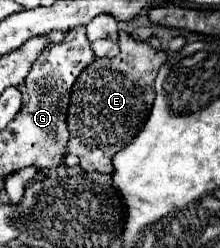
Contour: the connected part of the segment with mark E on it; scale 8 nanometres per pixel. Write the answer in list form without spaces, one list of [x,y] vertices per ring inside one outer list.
[[[120,32],[120,54],[116,58],[98,58],[80,74],[76,90],[72,92],[72,106],[68,110],[70,142],[68,152],[80,158],[84,172],[112,174],[112,154],[122,150],[144,126],[154,102],[154,78],[166,60],[166,52],[150,48],[146,42],[130,38]]]

